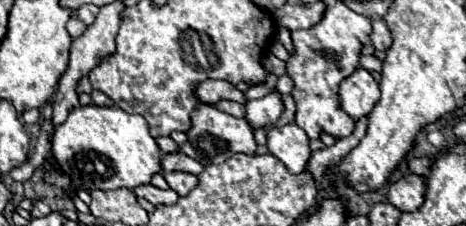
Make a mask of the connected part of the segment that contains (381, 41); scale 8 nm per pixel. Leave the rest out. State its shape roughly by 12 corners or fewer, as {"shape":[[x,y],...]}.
{"shape":[[378,17],[372,19],[372,45],[388,51],[392,33]]}

